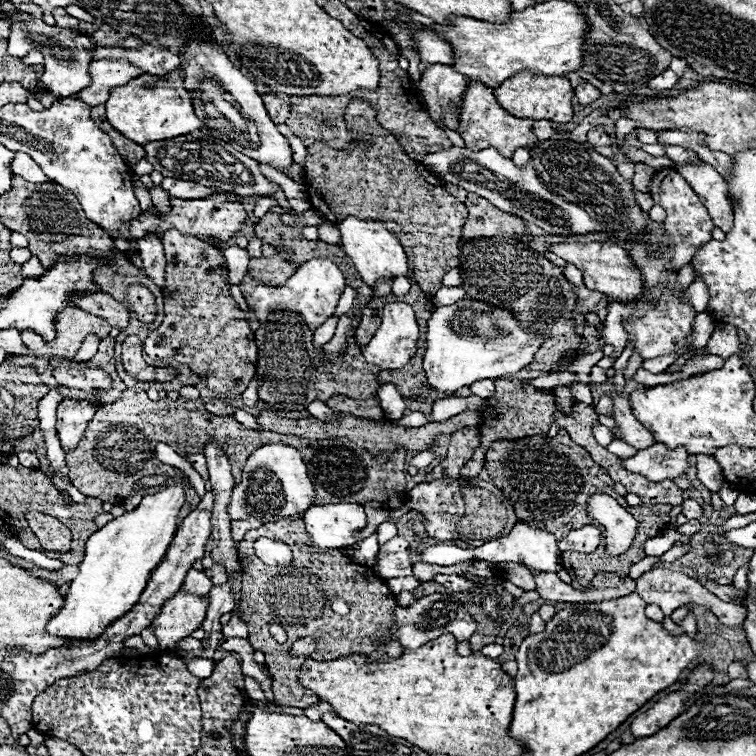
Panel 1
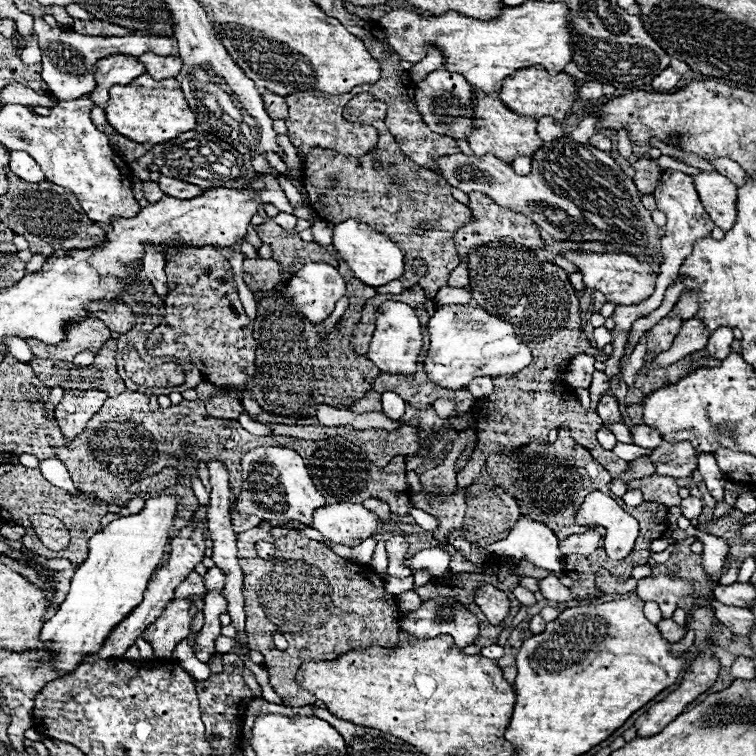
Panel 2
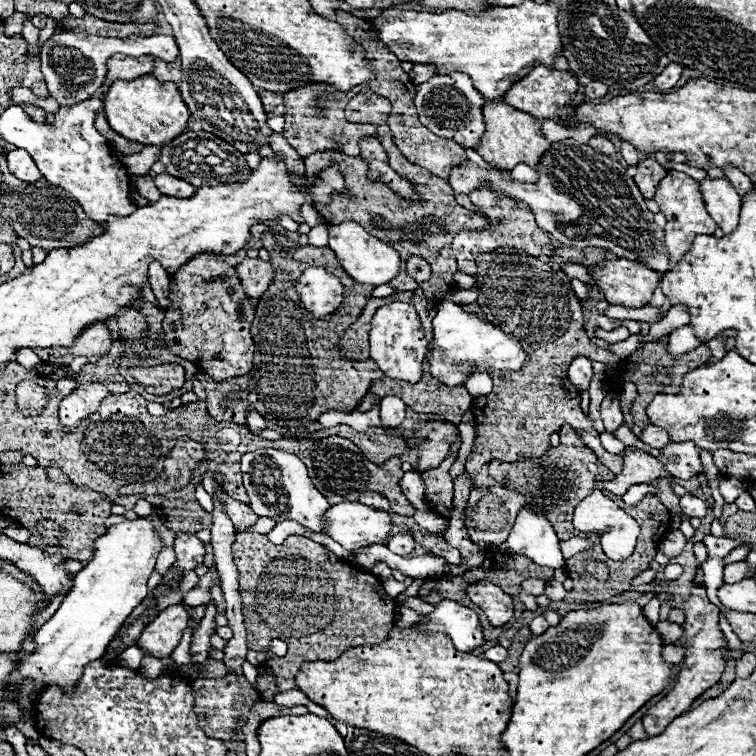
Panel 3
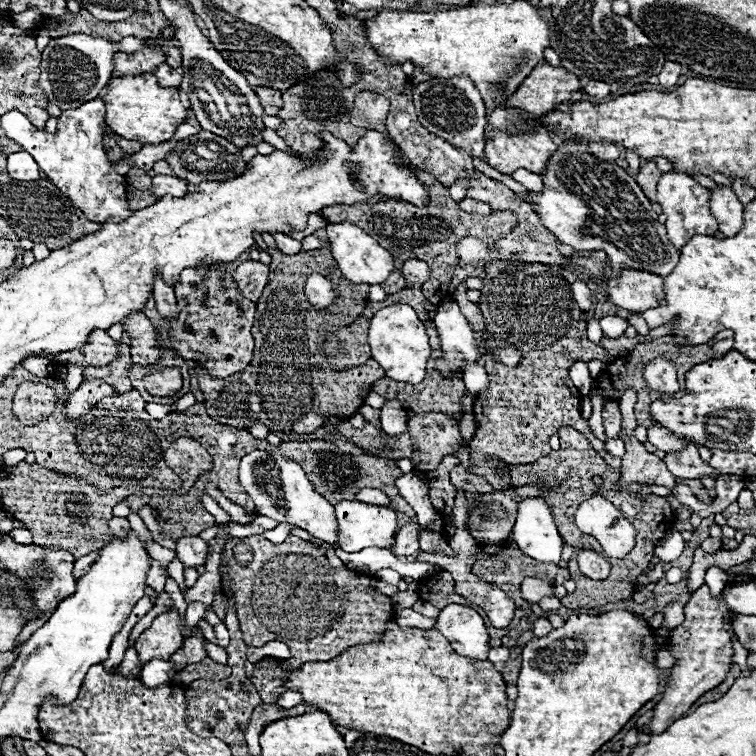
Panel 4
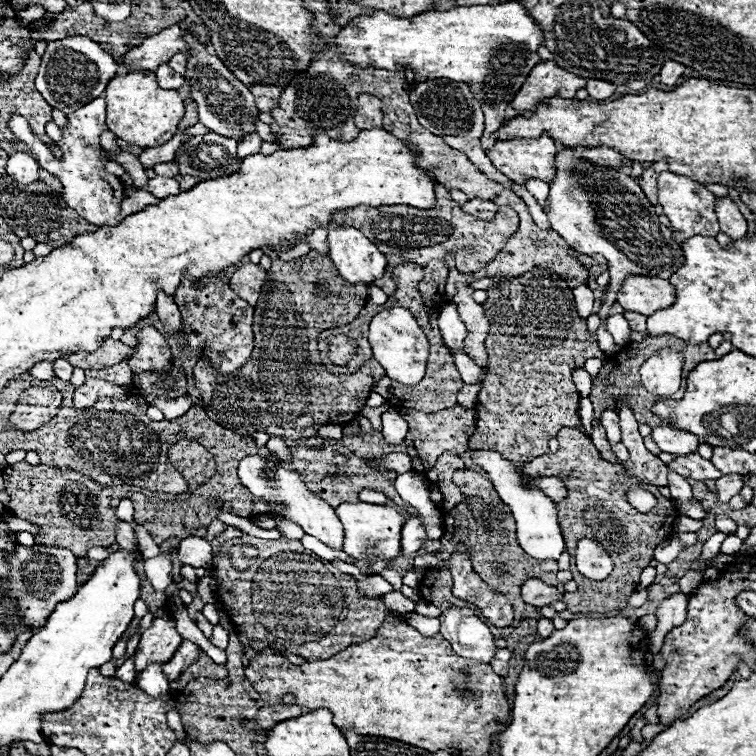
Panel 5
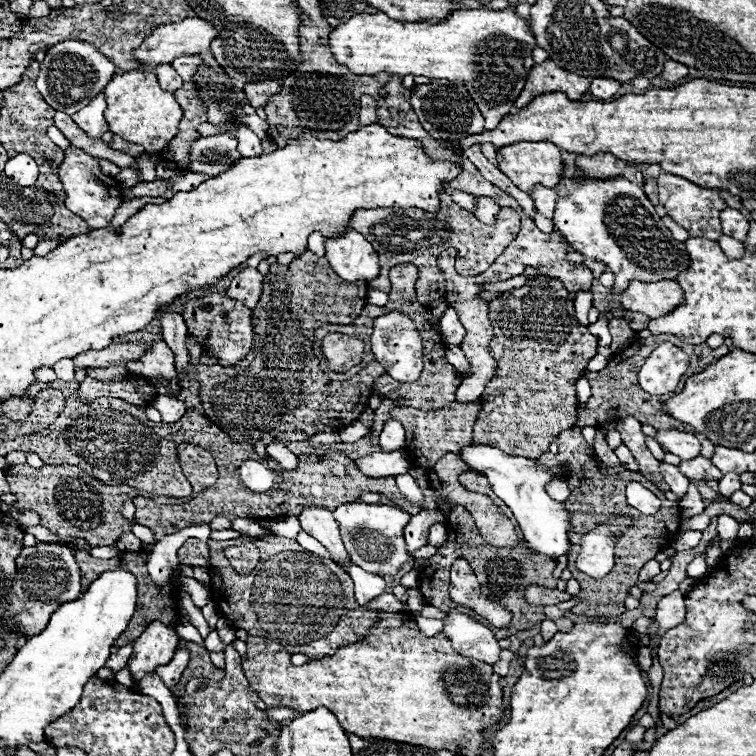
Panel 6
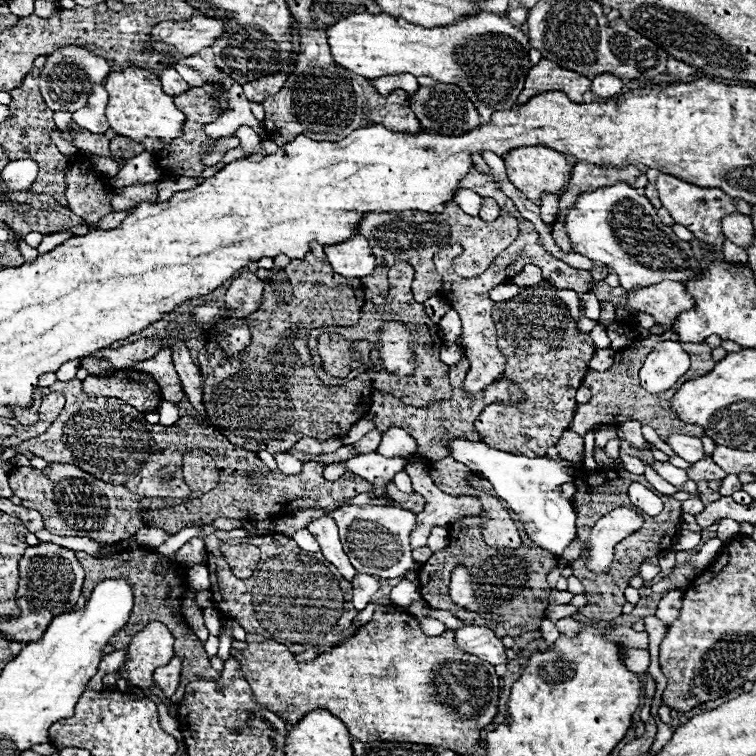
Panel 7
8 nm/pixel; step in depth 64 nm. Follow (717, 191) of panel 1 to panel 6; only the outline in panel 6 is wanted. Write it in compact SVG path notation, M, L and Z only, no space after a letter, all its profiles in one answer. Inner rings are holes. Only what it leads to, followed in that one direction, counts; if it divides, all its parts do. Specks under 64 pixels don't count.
M726 206L722 212L720 212L720 222L722 222L722 232L726 236L732 236L740 242L744 242L746 234L748 234L748 220L734 208Z

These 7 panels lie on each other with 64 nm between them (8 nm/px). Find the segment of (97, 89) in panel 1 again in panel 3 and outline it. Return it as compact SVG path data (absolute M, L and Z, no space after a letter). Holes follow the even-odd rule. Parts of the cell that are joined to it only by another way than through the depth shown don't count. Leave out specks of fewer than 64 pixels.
M114 54L108 62L108 72L104 76L104 88L108 88L114 80L134 80L140 78L144 74L150 74L154 68L154 56L140 56L140 58L132 58L132 56L124 56L124 54Z

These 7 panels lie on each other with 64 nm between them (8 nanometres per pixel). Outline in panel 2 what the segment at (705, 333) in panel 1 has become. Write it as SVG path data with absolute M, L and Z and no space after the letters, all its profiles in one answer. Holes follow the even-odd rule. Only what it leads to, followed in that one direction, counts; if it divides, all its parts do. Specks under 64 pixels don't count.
M690 318L682 326L680 334L676 336L672 348L656 356L654 366L656 368L664 368L664 366L670 366L670 364L678 362L680 358L684 358L684 356L688 356L688 354L692 354L696 350L702 350L706 346L708 338L710 338L710 334L706 332L704 322L700 322L698 318Z

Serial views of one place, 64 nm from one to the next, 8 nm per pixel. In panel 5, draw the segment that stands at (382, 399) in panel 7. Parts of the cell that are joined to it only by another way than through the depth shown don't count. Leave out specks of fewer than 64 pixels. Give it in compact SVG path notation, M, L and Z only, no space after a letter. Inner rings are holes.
M382 404L382 406L376 408L376 410L362 410L360 414L366 416L366 418L372 422L372 426L374 426L376 432L380 432L380 430L382 430L382 420L380 420L380 416L384 414L384 410L388 410L388 404ZM454 406L450 410L440 410L434 414L424 414L424 412L412 412L412 410L400 410L404 420L408 422L408 434L406 434L406 444L412 452L412 468L418 472L428 472L434 468L438 456L444 452L452 452L456 456L464 454L468 450L468 438L474 430L474 410L466 410L462 406Z

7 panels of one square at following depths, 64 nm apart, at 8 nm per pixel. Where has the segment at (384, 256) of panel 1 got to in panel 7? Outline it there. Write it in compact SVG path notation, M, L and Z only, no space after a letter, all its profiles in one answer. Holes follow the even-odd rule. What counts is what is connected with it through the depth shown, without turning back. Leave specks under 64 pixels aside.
M354 234L346 242L330 244L324 248L324 252L334 272L348 280L366 278L376 268L376 258L372 254L372 248L368 240L360 234Z

